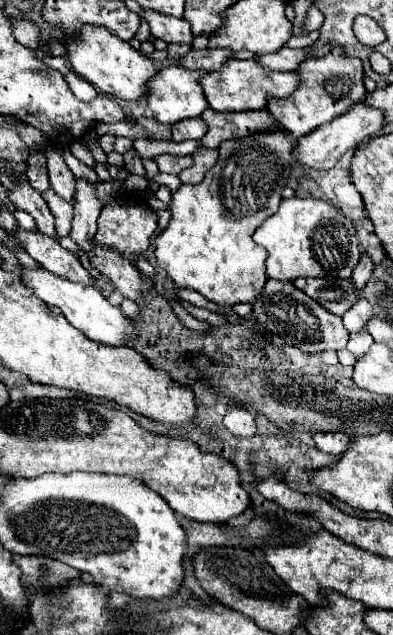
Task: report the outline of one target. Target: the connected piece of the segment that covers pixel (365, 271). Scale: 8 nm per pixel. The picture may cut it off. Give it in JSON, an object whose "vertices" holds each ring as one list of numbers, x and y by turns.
{"vertices":[[362,254,360,262,356,264,356,268,354,268,354,272,352,272,352,278,350,278,354,290,362,290,362,288,366,286,366,282,368,282,370,276,372,276,372,270,374,270,374,264,370,262,370,258,368,258,366,254]]}

